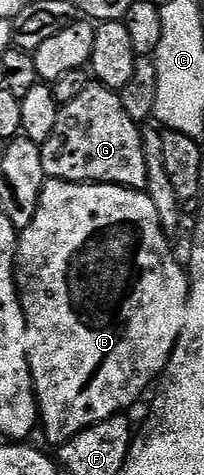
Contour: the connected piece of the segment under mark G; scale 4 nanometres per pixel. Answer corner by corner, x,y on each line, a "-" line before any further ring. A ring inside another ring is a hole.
97,82
91,83
90,88
72,102
59,107
56,130
52,130
48,142
41,145
41,150
44,170
51,180
71,180
77,184
119,184
125,188
145,189
148,170
142,128
128,116
121,95
115,89
103,88

